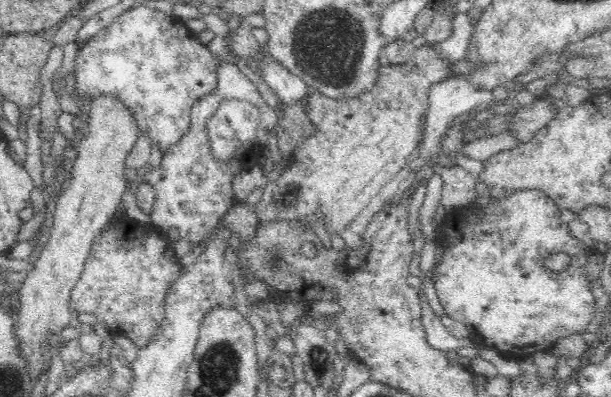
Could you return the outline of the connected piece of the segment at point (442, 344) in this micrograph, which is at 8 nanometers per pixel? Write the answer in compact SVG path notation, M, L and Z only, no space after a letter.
M420 287L418 290L418 296L420 296L420 304L422 307L421 317L423 327L426 331L428 344L432 348L447 353L448 351L456 351L460 347L469 344L468 339L462 339L461 336L455 337L442 325L440 317L430 308L426 295L424 295L423 287Z

